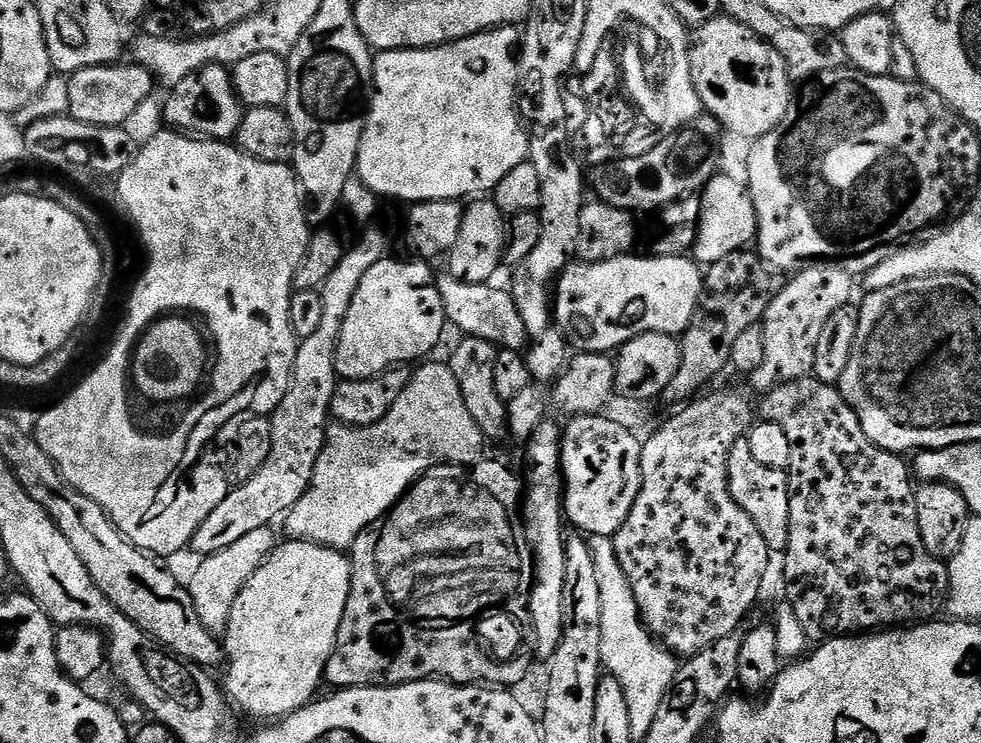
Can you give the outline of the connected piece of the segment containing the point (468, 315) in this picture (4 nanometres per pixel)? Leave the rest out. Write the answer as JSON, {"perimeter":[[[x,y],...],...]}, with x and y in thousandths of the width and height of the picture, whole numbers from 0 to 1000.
{"perimeter":[[[456,369],[444,371],[444,389],[451,401],[453,428],[473,452],[491,455],[506,464],[510,471],[534,474],[540,459],[536,433],[532,433],[532,423],[528,423],[528,412],[524,406],[521,392],[517,386],[505,388],[505,381],[480,382]]]}

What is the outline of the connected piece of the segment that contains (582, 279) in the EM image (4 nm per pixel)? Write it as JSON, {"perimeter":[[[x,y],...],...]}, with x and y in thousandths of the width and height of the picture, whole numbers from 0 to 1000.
{"perimeter":[[[664,342],[648,343],[622,347],[622,353],[609,355],[587,353],[571,367],[571,374],[565,384],[567,437],[586,467],[587,463],[591,467],[592,475],[624,476],[650,450],[674,447],[680,452],[692,454],[700,441],[705,440],[714,398],[718,394],[718,366],[715,357],[701,345],[671,347]]]}

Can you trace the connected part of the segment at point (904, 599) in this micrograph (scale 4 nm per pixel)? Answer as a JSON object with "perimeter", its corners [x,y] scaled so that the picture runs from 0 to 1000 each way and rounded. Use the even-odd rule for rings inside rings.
{"perimeter":[[[825,503],[817,511],[806,511],[778,529],[776,544],[773,544],[773,560],[776,567],[797,573],[801,579],[801,590],[805,590],[805,622],[802,627],[803,664],[805,665],[805,729],[802,743],[798,744],[799,781],[803,785],[801,810],[809,821],[818,848],[822,848],[825,863],[839,864],[850,861],[854,856],[885,853],[890,848],[901,848],[906,843],[933,843],[939,837],[949,837],[963,822],[968,787],[966,783],[966,760],[961,754],[952,751],[948,740],[944,740],[940,729],[940,713],[936,713],[936,681],[934,680],[934,657],[932,641],[920,612],[904,608],[896,603],[887,590],[883,590],[883,579],[879,579],[879,568],[875,568],[875,557],[860,540],[855,521],[833,511]]]}

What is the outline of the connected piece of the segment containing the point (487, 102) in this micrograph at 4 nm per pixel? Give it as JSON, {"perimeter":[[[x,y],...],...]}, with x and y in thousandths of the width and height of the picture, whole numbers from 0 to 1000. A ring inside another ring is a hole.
{"perimeter":[[[515,35],[498,38],[495,43],[462,54],[460,59],[446,59],[442,65],[407,65],[401,70],[387,70],[381,81],[381,122],[377,129],[375,163],[365,202],[362,236],[367,237],[369,245],[373,245],[373,250],[377,250],[377,256],[381,256],[383,264],[392,271],[413,269],[413,276],[416,277],[443,269],[469,272],[472,271],[472,264],[489,266],[494,261],[505,260],[508,245],[512,245],[512,240],[516,240],[516,234],[520,234],[524,223],[538,215],[538,180],[528,149],[528,114],[531,112],[528,66],[531,59],[531,39],[526,35]]]}

